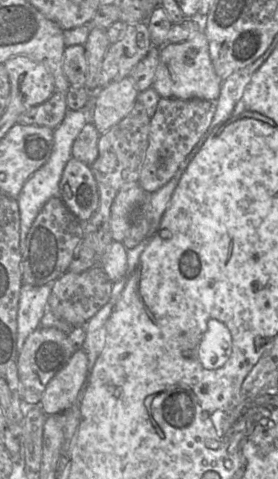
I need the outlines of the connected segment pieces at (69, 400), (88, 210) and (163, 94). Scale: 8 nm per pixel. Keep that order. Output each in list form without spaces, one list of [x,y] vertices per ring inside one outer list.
[[[84,349],[71,355],[67,363],[48,382],[40,405],[47,415],[63,413],[82,397],[88,358]]]
[[[74,157],[68,160],[60,180],[59,198],[80,222],[93,215],[99,194],[90,166]]]
[[[203,30],[185,42],[166,43],[161,47],[159,64],[152,84],[152,88],[161,98],[200,99],[216,102],[222,82],[211,62],[208,42]]]

